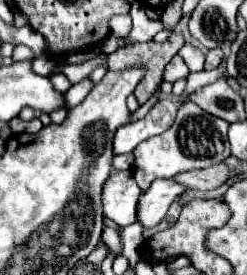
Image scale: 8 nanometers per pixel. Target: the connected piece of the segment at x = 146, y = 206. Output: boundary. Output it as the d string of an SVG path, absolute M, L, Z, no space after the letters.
M163 178L163 180L155 180L151 184L151 190L147 190L147 194L141 194L139 198L139 222L143 224L143 228L151 228L155 224L159 224L169 206L185 192L187 188L179 182L175 182L173 178Z

